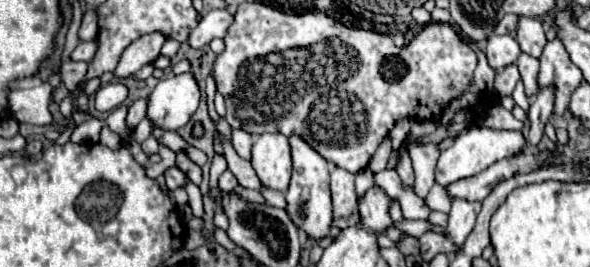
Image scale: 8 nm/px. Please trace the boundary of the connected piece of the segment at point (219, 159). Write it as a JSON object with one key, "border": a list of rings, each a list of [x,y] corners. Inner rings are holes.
{"border":[[[214,154],[214,160],[212,160],[212,168],[210,168],[210,188],[214,188],[218,184],[218,176],[228,168],[228,162],[226,162],[226,156],[224,154]]]}

